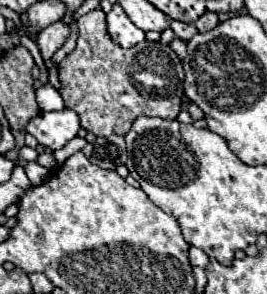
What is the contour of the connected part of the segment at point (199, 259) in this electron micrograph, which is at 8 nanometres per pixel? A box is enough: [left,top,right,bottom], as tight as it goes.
[189,248,209,268]

